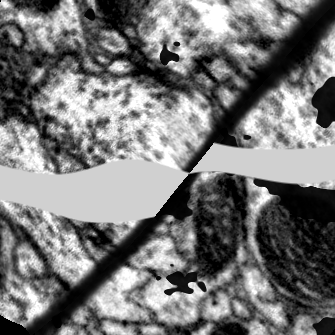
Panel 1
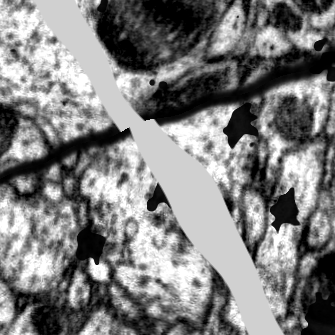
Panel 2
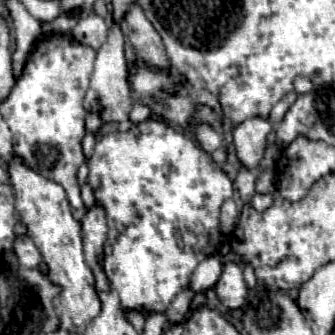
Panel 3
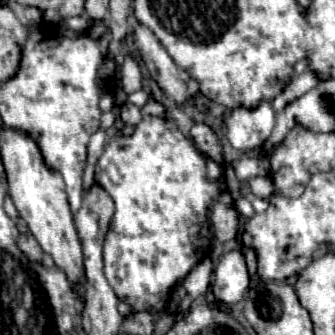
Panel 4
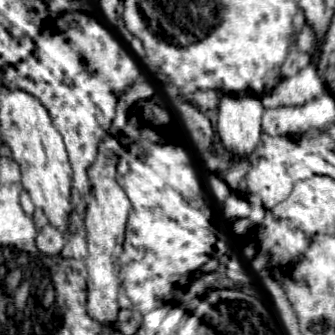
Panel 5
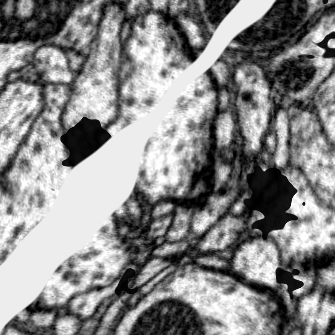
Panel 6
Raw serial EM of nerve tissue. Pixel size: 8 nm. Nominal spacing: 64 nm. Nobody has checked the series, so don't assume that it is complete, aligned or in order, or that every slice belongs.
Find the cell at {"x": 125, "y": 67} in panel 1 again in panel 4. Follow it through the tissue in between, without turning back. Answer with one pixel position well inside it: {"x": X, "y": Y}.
{"x": 197, "y": 282}

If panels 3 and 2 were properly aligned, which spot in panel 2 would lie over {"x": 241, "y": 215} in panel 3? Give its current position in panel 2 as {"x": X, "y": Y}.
{"x": 72, "y": 209}

